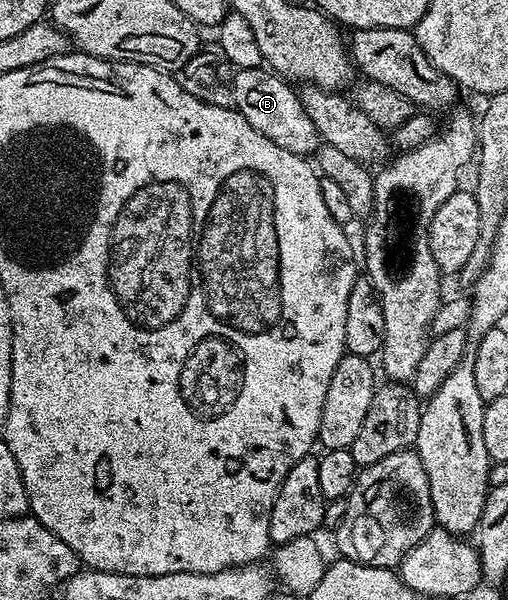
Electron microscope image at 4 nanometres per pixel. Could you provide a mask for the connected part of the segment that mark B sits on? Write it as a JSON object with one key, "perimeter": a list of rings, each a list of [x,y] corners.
{"perimeter":[[[265,66],[238,69],[234,73],[234,107],[244,117],[244,121],[256,129],[256,133],[264,133],[268,141],[276,141],[280,149],[310,157],[318,151],[320,138],[312,117],[304,113],[301,94],[293,89],[295,90],[281,75],[274,74]]]}

